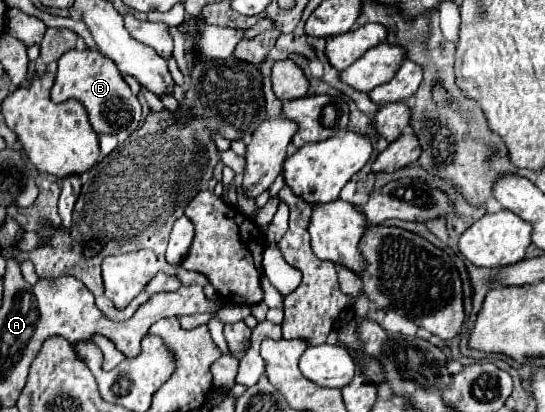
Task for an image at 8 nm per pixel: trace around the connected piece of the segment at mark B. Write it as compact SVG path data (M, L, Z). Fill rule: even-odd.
M68 50L58 60L56 82L52 88L54 102L66 102L70 98L80 100L90 116L90 124L98 134L120 134L120 130L134 132L142 120L142 106L124 82L120 70L110 58L102 56L96 50Z

